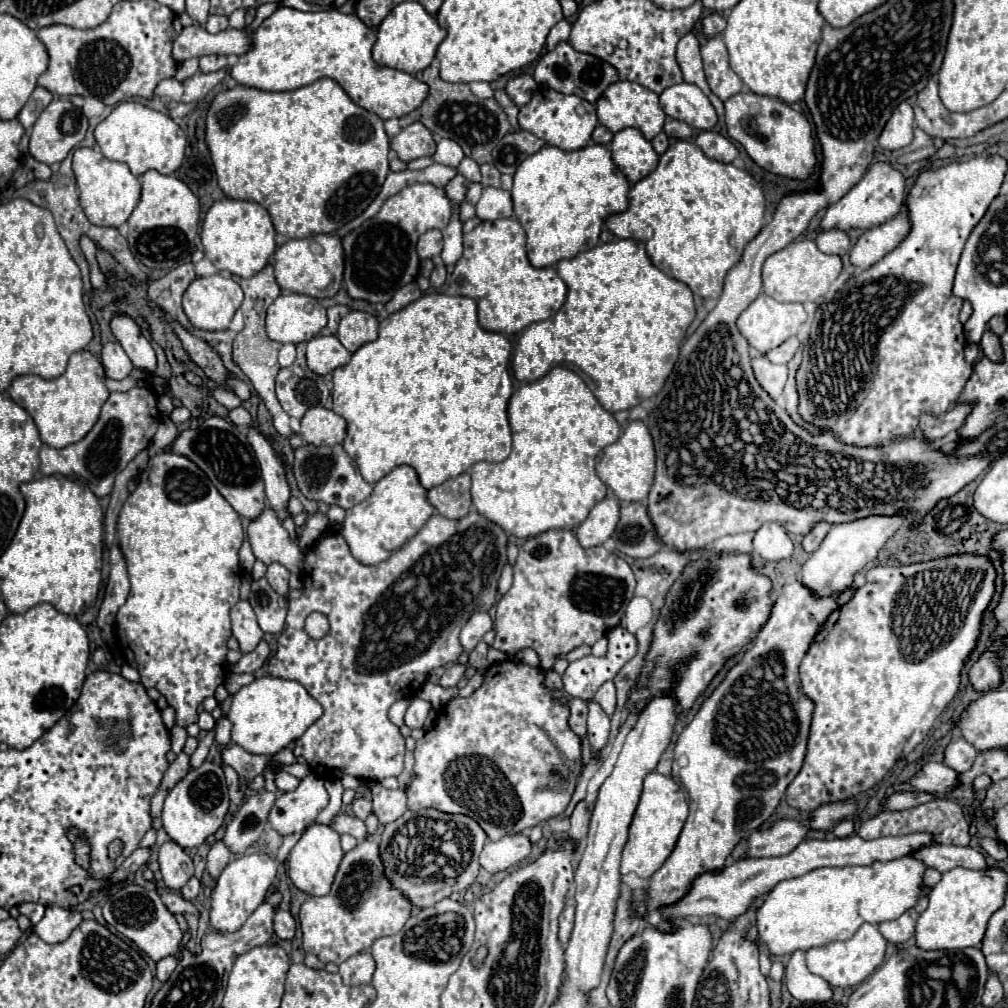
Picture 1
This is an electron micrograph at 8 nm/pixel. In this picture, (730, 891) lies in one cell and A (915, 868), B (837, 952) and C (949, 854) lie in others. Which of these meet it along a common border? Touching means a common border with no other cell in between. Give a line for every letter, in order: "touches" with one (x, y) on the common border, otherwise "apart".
A: touches (833, 866)
B: apart
C: touches (921, 847)

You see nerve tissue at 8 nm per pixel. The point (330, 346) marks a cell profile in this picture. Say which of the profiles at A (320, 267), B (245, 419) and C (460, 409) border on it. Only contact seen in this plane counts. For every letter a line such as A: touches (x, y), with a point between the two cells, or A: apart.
A: apart
B: apart
C: touches (342, 365)

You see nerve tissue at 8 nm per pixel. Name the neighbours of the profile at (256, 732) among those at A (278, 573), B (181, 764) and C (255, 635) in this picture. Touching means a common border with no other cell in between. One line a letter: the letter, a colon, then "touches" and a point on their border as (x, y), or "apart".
A: apart
B: apart
C: apart

